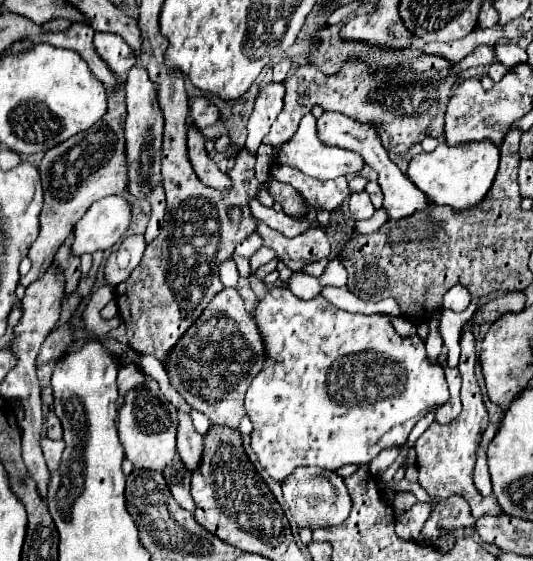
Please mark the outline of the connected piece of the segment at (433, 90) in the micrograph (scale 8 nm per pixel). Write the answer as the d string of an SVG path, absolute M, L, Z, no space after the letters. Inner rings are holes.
M420 55L412 63L394 67L362 67L362 83L348 83L342 75L322 75L316 67L304 65L286 77L284 85L288 93L284 97L284 109L262 143L276 147L288 141L300 119L318 103L324 109L344 113L354 121L370 123L388 153L406 155L408 149L424 137L440 137L444 133L444 109L458 79L460 75L452 73L452 61L440 55Z

